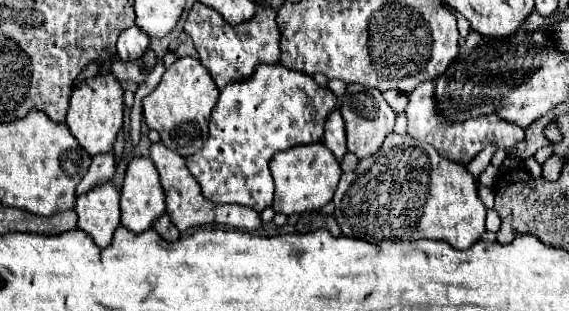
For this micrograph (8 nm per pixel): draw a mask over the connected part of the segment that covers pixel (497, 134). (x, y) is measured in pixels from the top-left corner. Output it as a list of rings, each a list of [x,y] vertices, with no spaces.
[[[423,82],[419,84],[413,92],[409,92],[409,104],[405,108],[407,120],[409,120],[409,128],[407,134],[411,138],[415,138],[417,142],[427,142],[431,146],[435,146],[435,150],[449,160],[467,164],[471,162],[487,144],[497,142],[499,148],[511,152],[519,142],[525,140],[525,132],[519,126],[513,126],[509,122],[501,122],[497,116],[479,116],[475,120],[463,122],[463,124],[451,124],[451,126],[441,126],[439,122],[439,114],[435,110],[435,100],[433,100],[433,82]]]

